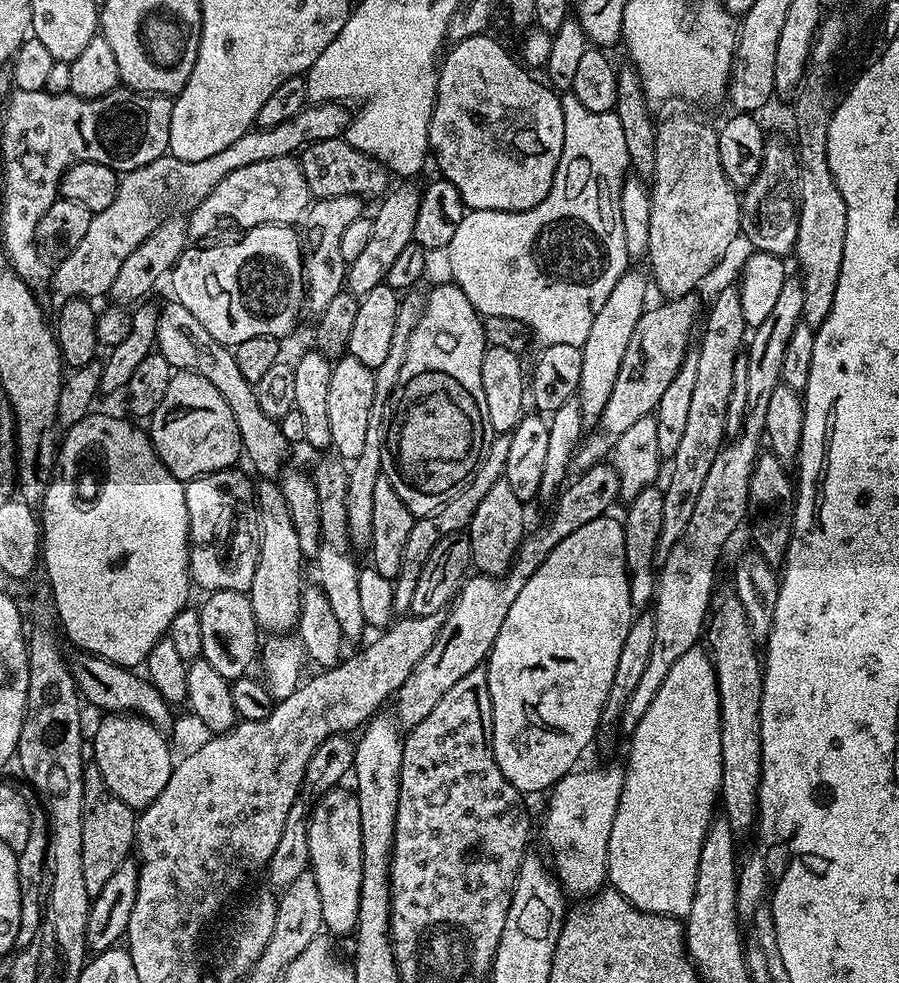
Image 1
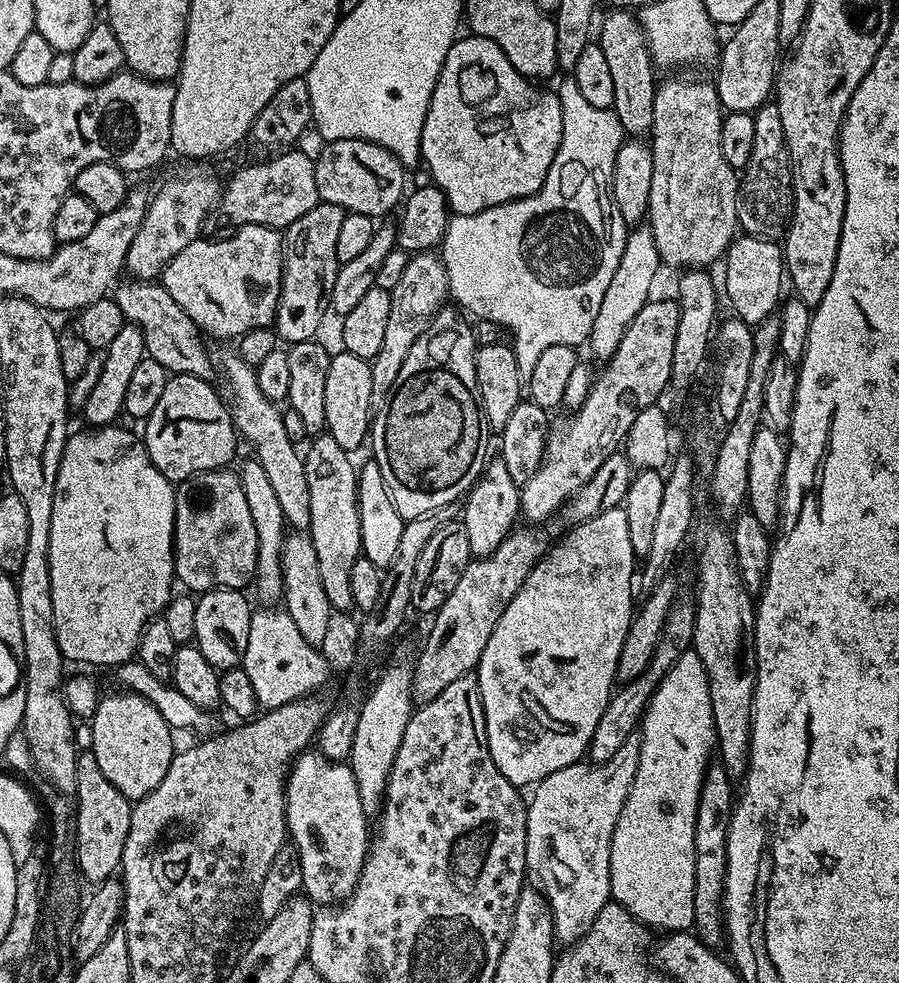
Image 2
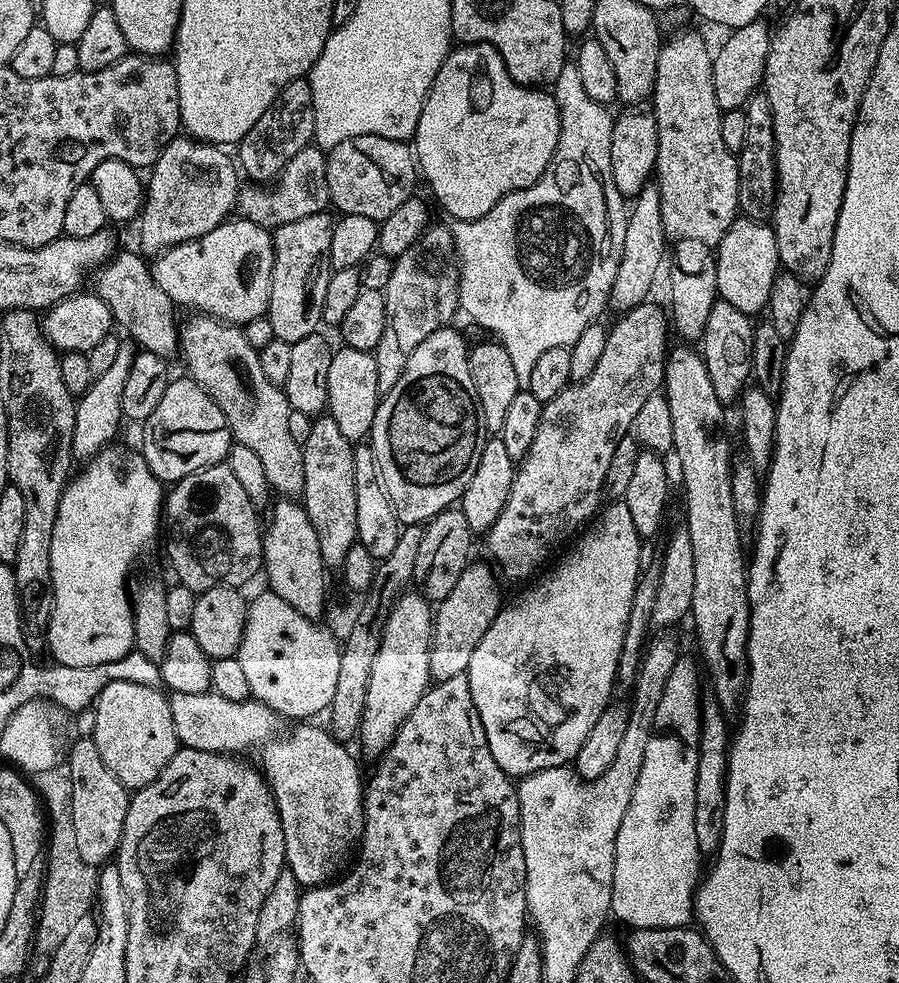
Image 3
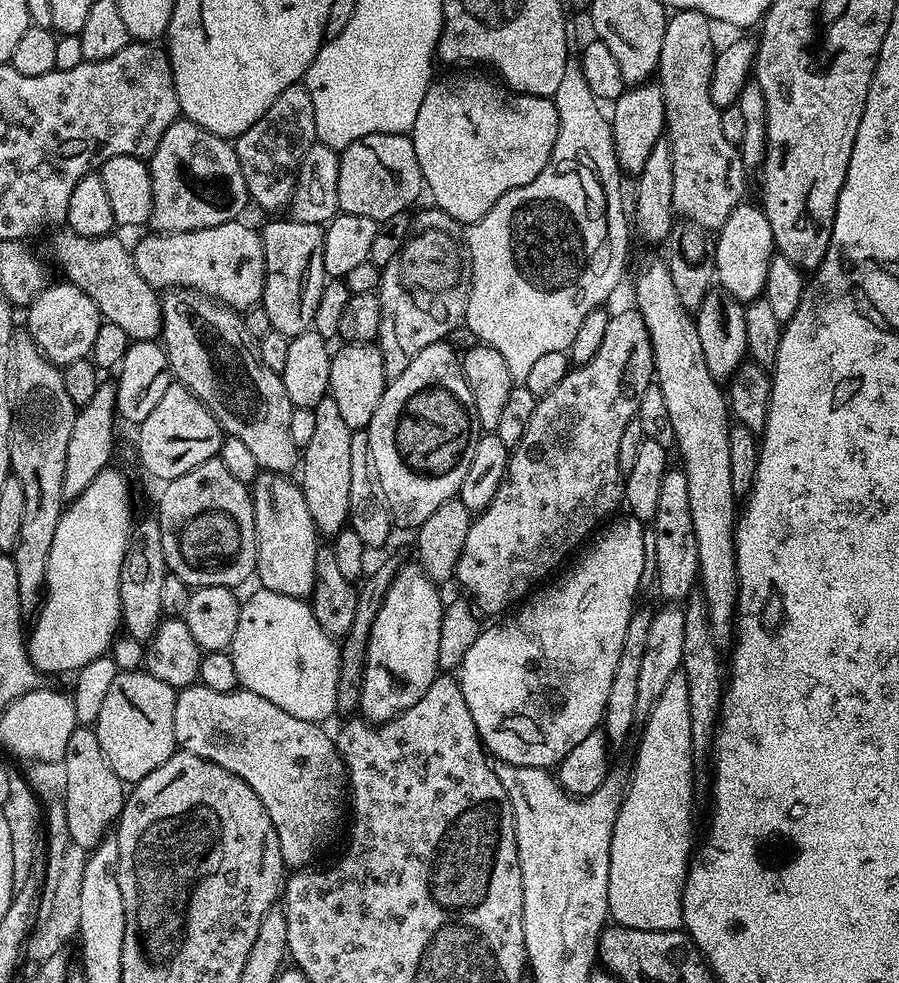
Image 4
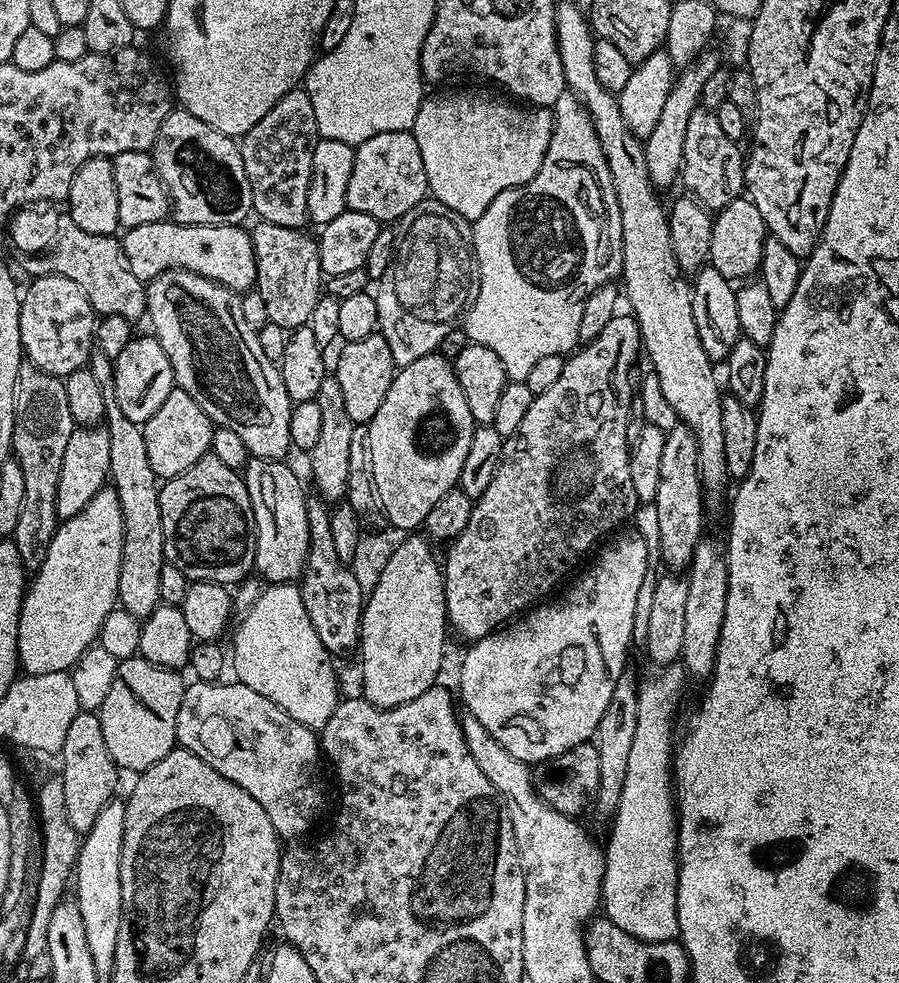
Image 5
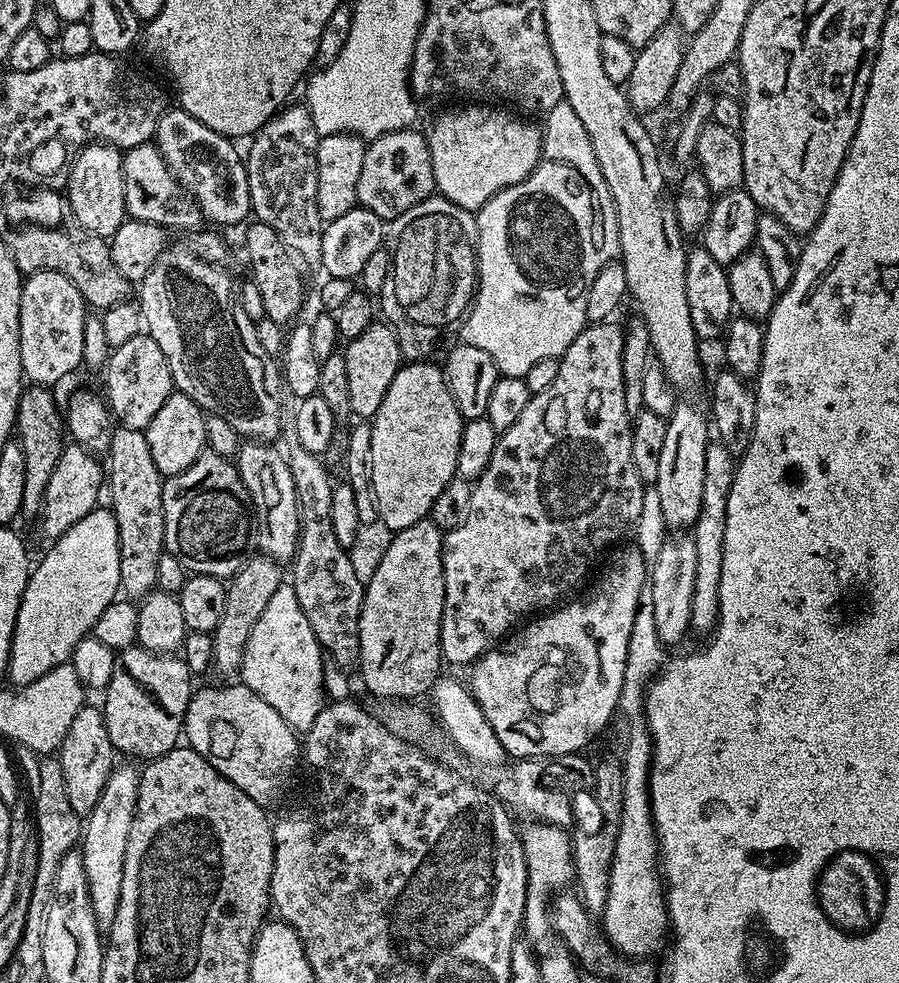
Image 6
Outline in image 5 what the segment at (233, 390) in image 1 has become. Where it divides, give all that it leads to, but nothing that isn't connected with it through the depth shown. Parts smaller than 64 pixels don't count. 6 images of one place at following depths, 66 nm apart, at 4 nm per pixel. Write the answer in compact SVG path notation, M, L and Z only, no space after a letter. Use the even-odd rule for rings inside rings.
M25 206L11 217L6 231L12 235L12 248L20 255L20 264L29 272L29 277L61 276L70 278L90 298L90 306L100 316L121 316L136 322L148 311L148 294L145 281L134 278L134 270L124 257L124 245L115 235L86 234L82 226L74 226L67 211L55 212L52 206Z

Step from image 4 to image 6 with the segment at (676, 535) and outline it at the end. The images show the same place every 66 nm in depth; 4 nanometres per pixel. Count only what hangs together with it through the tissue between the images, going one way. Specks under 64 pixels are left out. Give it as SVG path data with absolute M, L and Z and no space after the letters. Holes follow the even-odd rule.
M681 399L676 409L666 417L666 439L662 442L662 454L658 461L658 478L654 487L659 495L659 505L662 506L662 517L668 530L688 530L696 523L698 510L702 510L702 489L706 475L706 446L710 442L710 420L696 404Z

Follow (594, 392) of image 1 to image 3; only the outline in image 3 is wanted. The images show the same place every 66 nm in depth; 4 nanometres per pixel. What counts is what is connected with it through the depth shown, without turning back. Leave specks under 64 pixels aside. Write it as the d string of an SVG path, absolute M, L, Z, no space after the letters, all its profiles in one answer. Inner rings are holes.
M649 184L633 199L632 204L634 204L634 206L632 208L631 205L629 211L625 241L623 242L622 254L619 258L618 270L615 272L614 282L611 284L611 298L609 300L609 303L614 308L616 306L620 308L619 311L622 312L628 311L633 308L634 305L643 303L649 297L647 294L656 280L663 258L665 261L667 249L665 244L667 243L667 236L662 226L661 196L659 188L654 184Z

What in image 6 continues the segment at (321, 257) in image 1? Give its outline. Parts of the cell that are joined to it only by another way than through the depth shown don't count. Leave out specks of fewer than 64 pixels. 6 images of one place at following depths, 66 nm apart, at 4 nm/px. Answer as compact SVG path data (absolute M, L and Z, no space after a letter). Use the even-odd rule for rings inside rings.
M252 222L244 232L244 252L248 255L248 268L252 271L249 272L250 278L262 293L265 317L281 326L295 321L304 304L304 280L300 277L300 272L296 269L297 261L287 246L280 241L278 234L274 234L274 230L270 230L270 226Z

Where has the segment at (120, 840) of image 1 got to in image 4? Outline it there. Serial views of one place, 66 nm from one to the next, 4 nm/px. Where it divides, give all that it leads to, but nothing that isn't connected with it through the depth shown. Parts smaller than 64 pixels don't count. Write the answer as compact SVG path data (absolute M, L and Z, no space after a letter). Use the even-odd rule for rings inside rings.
M77 726L74 734L70 734L70 742L66 742L66 754L62 761L62 775L62 799L65 802L70 838L83 850L97 848L113 831L122 814L126 784L118 778L118 774L114 774L114 770L110 770L110 762L106 762L106 754L102 754L102 745L98 742L95 727Z

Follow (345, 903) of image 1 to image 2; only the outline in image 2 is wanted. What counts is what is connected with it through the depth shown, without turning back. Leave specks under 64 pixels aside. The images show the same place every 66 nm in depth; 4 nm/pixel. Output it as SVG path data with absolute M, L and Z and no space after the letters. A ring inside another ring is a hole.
M306 750L298 755L285 781L285 816L287 835L302 864L303 893L318 906L345 900L357 886L370 847L370 818L362 807L351 765L328 760L316 750Z

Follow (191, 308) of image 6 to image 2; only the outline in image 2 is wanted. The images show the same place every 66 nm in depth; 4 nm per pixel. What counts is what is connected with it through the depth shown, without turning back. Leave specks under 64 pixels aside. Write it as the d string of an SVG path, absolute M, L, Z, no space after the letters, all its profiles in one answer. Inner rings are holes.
M232 350L218 360L218 372L228 379L227 399L230 401L232 423L241 437L252 443L254 458L266 470L278 502L282 505L287 527L292 530L307 529L310 522L310 485L306 483L306 470L301 449L292 443L283 425L284 413L277 401L266 398L258 386L258 378L253 365L247 364L239 351Z

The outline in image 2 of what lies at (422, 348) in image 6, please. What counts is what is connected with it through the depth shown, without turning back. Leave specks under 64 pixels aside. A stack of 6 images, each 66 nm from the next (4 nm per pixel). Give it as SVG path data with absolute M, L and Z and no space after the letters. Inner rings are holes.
M432 250L415 253L402 270L398 284L394 286L391 294L390 319L386 322L382 350L378 350L375 360L371 361L374 378L372 402L380 410L388 404L388 394L398 378L398 370L402 370L406 354L410 354L410 346L414 346L414 342L428 329L436 313L445 307L444 299L449 299L448 275L443 259Z

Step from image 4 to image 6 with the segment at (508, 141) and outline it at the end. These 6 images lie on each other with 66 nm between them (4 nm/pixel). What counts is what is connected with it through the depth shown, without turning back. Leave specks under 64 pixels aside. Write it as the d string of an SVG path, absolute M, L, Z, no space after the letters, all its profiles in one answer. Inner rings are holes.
M472 104L469 108L452 108L428 129L427 138L436 192L454 202L454 206L462 206L467 212L475 213L494 194L525 180L540 161L544 141L541 125L531 124L528 121L531 119L504 108L487 108L484 104Z

